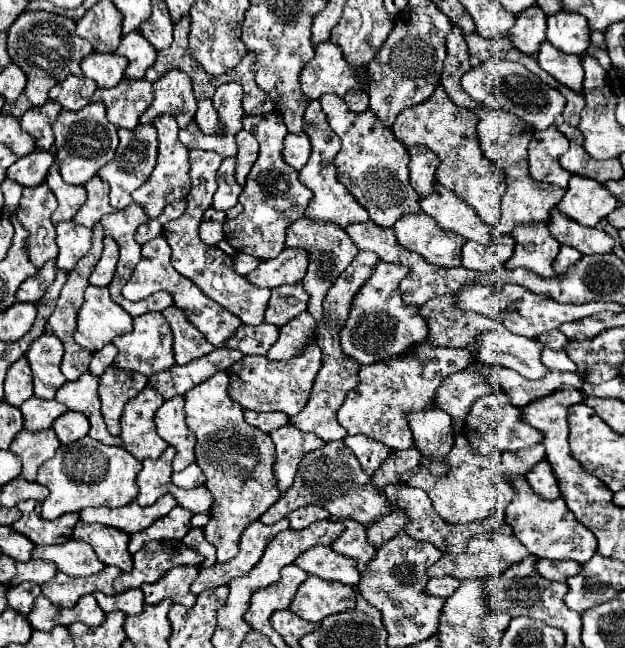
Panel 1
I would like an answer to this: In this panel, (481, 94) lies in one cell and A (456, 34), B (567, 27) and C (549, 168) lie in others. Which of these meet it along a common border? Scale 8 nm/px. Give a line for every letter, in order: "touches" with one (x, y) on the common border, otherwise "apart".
A: touches (465, 90)
B: apart
C: touches (544, 129)

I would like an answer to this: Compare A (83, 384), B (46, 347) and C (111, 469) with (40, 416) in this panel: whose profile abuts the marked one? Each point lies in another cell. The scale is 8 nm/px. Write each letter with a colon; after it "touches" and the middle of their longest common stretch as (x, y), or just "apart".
A: touches (62, 403)
B: touches (41, 398)
C: apart

